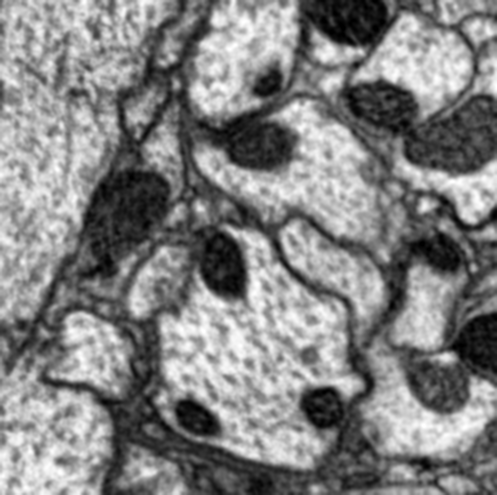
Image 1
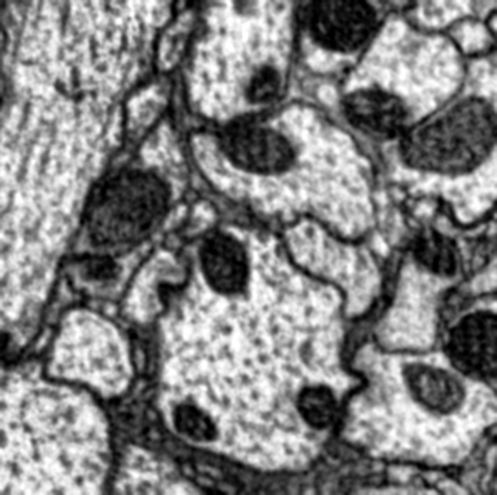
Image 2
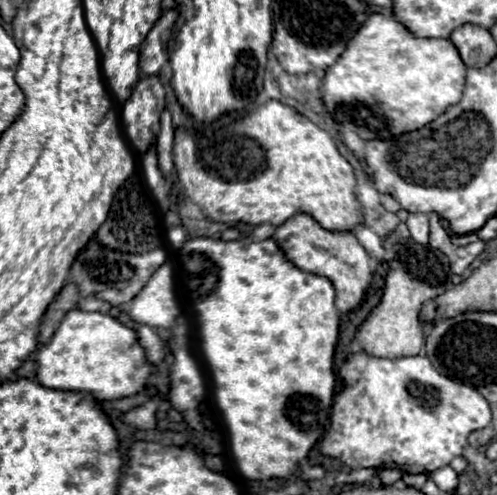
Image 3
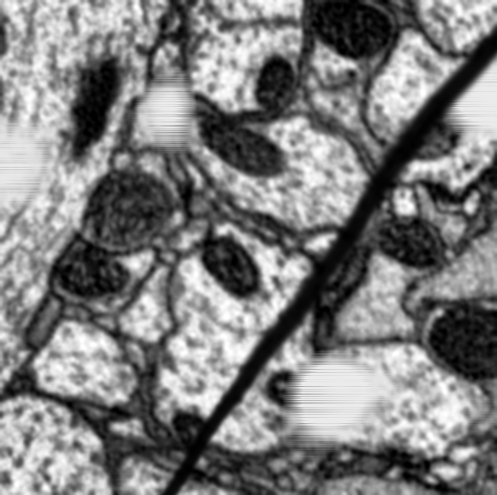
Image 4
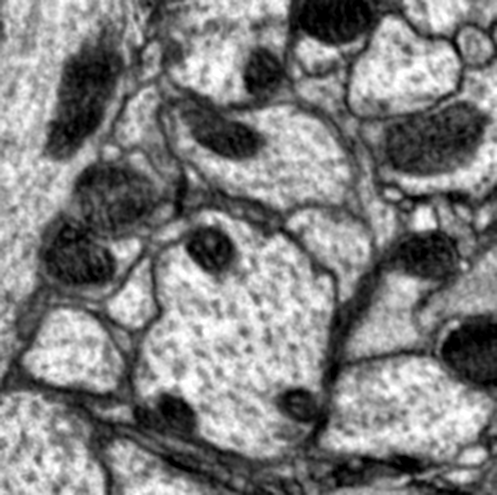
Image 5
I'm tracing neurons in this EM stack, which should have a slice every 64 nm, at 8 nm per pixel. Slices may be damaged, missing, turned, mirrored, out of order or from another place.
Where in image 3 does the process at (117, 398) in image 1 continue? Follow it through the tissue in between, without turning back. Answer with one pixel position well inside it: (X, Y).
(89, 354)

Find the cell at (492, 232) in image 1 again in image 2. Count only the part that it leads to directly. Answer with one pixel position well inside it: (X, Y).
(477, 232)

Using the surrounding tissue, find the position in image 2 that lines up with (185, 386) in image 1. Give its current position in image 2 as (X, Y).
(188, 391)

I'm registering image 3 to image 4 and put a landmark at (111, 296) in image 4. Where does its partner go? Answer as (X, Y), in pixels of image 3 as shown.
(118, 286)

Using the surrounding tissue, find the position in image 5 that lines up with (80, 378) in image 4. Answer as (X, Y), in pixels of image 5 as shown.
(75, 366)

